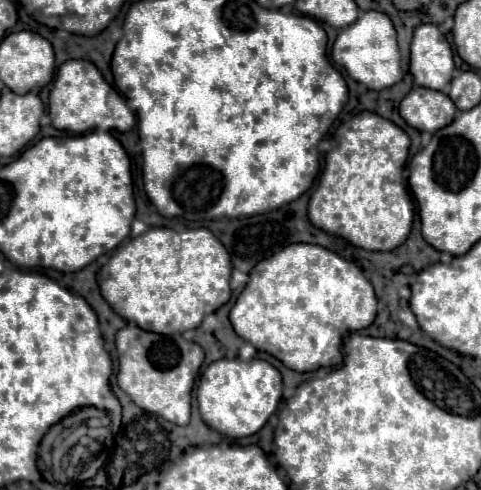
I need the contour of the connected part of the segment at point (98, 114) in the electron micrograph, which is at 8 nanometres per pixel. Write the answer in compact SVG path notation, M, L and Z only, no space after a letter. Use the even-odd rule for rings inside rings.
M70 59L60 65L54 87L50 91L48 115L56 129L70 133L86 133L90 129L130 131L136 123L136 117L128 109L124 97L112 85L106 83L94 63L84 59Z

